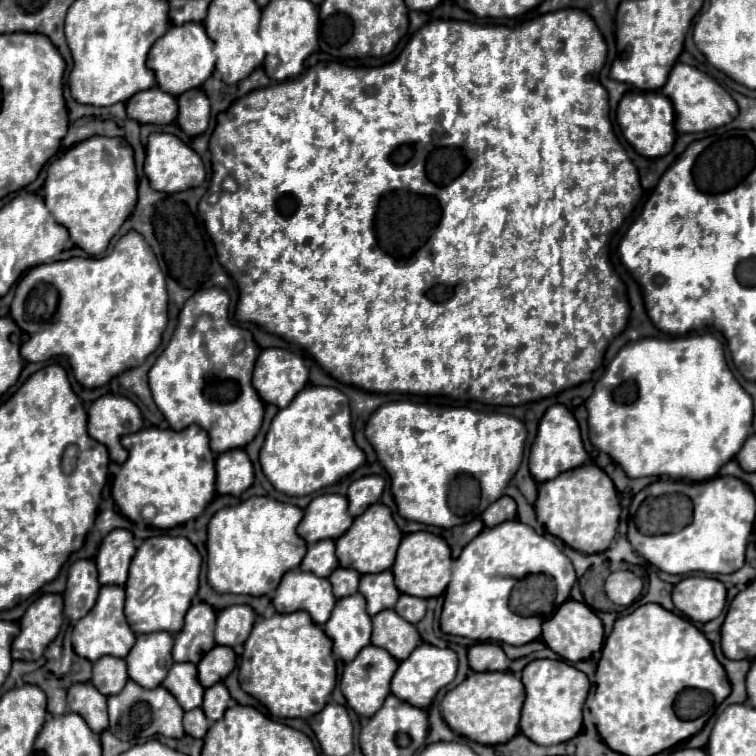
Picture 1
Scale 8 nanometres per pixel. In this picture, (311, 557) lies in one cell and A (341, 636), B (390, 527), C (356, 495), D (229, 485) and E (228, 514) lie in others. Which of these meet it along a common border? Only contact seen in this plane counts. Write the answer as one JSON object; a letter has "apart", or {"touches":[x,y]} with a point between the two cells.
{"A":"apart","B":{"touches":[336,554]},"C":"apart","D":"apart","E":{"touches":[304,555]}}

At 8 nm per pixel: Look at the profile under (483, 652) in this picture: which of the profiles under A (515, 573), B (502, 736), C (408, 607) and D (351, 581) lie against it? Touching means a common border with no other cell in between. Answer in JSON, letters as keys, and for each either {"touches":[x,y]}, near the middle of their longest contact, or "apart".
{"A":{"touches":[489,641]},"B":{"touches":[490,671]},"C":"apart","D":"apart"}

